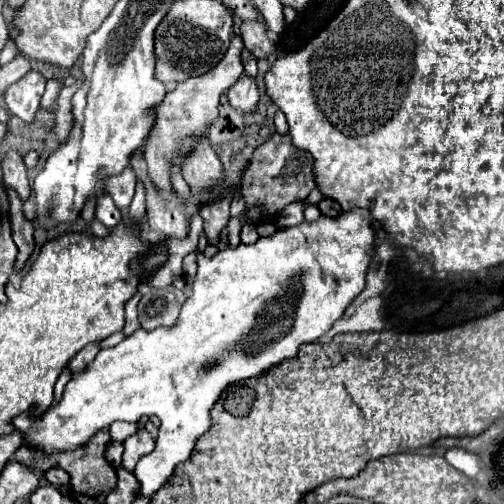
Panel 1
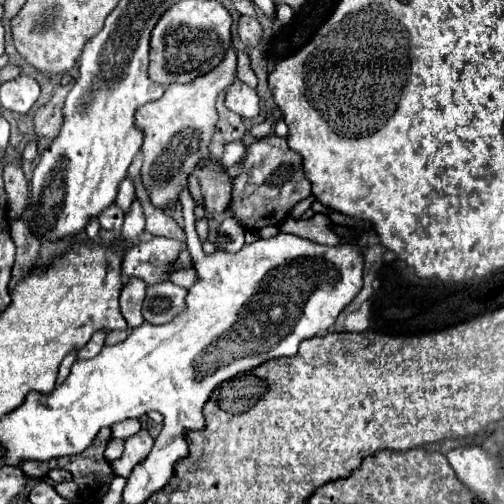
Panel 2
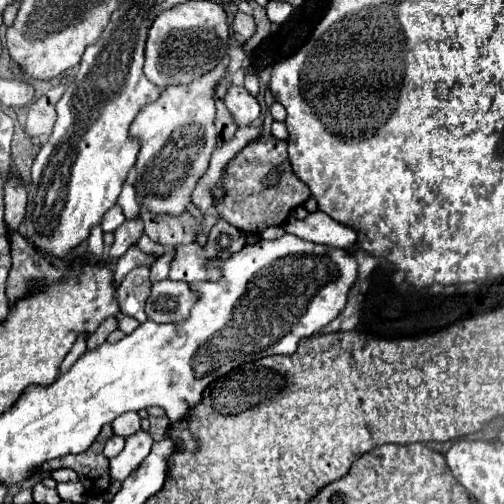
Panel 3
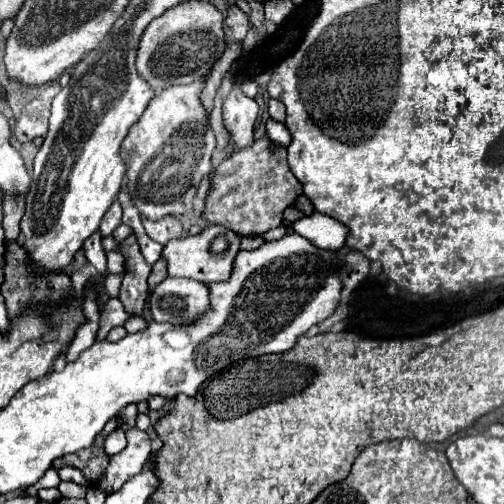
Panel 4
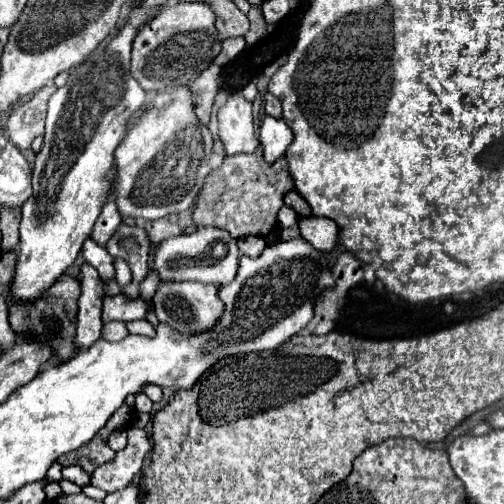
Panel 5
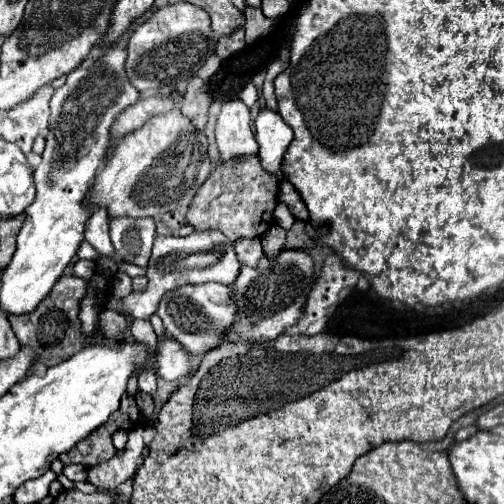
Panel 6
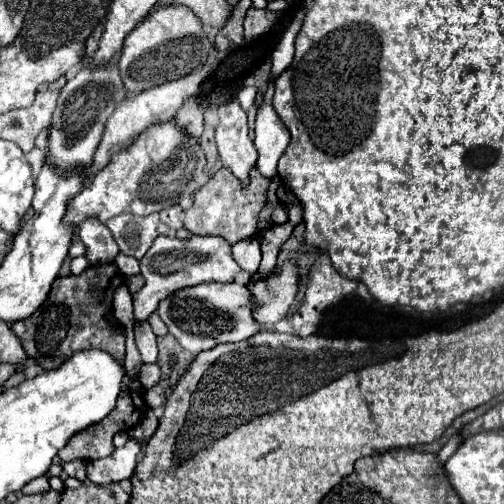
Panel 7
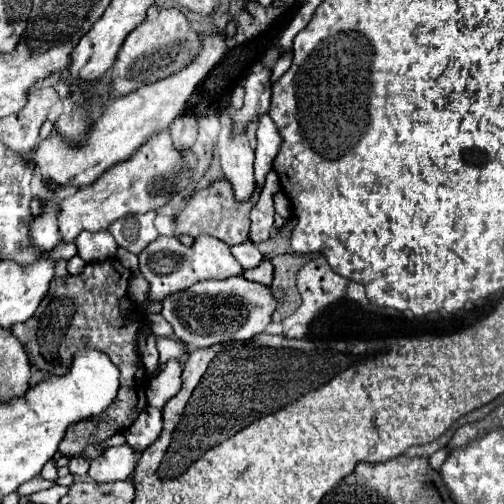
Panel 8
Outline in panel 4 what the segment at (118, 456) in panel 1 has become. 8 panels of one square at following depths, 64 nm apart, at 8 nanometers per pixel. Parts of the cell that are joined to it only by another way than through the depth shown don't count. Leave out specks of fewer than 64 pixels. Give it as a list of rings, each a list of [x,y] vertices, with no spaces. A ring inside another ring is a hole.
[[[116,428],[116,430],[106,438],[106,444],[104,444],[106,454],[110,454],[110,456],[118,454],[124,446],[126,446],[126,436],[124,436],[124,432],[120,432],[120,428]]]

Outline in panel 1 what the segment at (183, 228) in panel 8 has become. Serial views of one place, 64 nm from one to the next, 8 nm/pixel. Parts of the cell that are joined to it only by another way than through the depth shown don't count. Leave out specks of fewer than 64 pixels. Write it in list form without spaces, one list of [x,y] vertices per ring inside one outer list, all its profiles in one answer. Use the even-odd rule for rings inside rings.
[[[272,134],[266,142],[262,142],[242,174],[238,196],[246,202],[246,210],[256,206],[260,208],[260,222],[276,222],[284,206],[304,200],[310,190],[314,190],[314,174],[312,174],[312,156],[304,150],[292,146],[290,134]]]

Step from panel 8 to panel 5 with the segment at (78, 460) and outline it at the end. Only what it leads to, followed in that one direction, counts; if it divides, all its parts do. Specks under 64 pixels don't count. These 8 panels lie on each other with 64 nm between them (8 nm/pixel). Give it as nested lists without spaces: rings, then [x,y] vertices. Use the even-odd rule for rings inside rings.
[[[66,466],[66,468],[62,468],[62,476],[64,476],[66,480],[78,484],[78,486],[90,484],[88,472],[84,472],[84,468],[80,468],[80,466]]]

